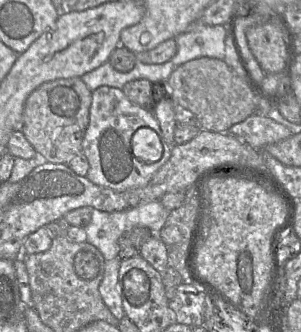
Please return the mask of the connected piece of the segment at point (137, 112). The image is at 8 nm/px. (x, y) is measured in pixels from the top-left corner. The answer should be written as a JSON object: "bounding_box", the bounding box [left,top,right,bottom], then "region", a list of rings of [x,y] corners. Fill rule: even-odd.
{"bounding_box":[82,86,176,191],"region":[[[100,86],[92,91],[89,123],[82,141],[82,152],[89,163],[86,177],[92,183],[115,191],[143,187],[169,159],[176,144],[168,144],[165,141],[160,124],[152,111],[154,108],[132,103],[119,88]],[[141,127],[153,129],[160,137],[164,149],[162,157],[156,162],[145,163],[132,151],[132,136]]]}

